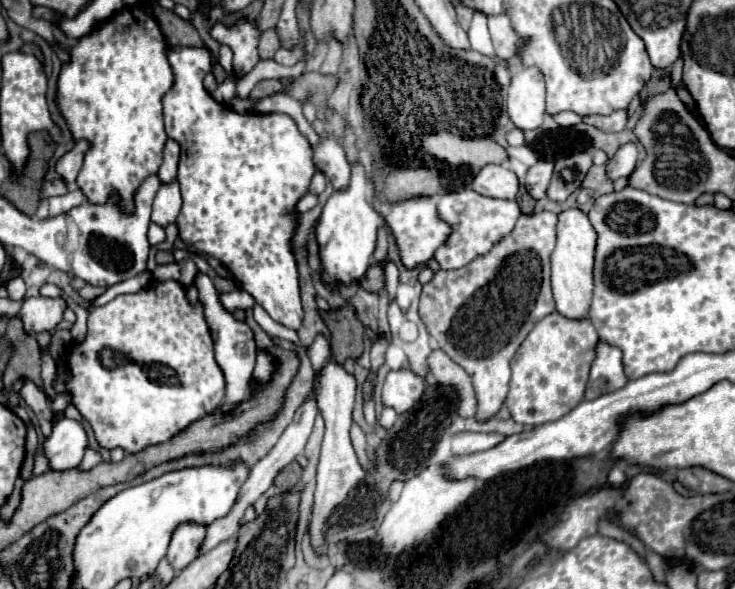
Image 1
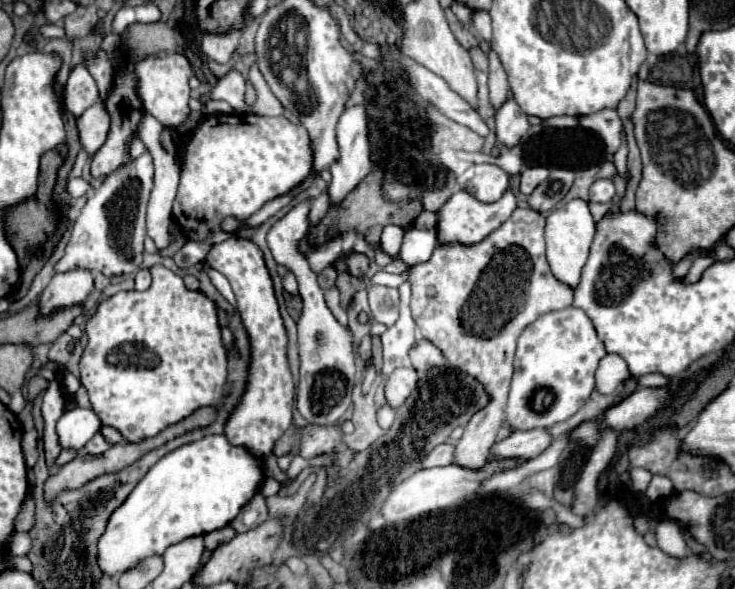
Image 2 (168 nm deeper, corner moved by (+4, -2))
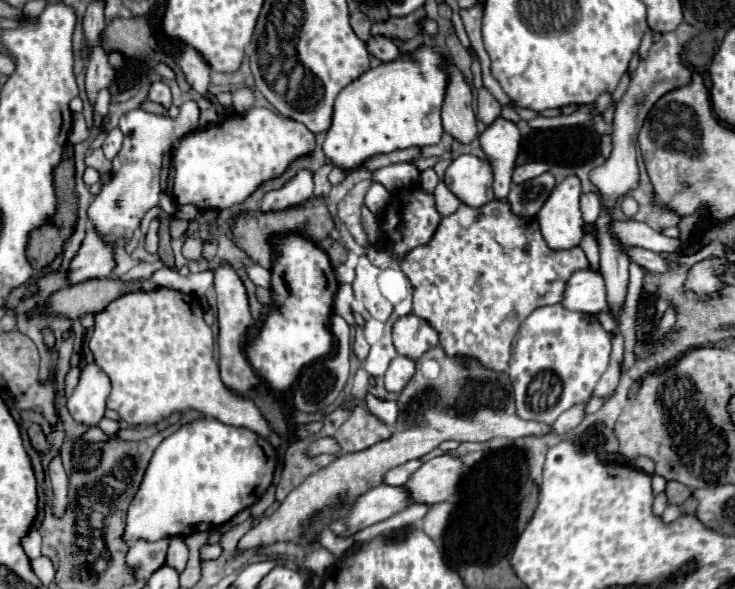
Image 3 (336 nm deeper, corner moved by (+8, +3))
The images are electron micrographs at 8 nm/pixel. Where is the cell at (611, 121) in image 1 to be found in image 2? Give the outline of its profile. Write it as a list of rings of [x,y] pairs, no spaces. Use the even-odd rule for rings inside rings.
[[[634,78],[634,82],[632,82],[628,94],[624,96],[624,100],[622,100],[622,102],[618,104],[618,108],[616,108],[616,112],[618,112],[618,116],[620,116],[622,120],[630,118],[632,112],[634,112],[634,106],[636,106],[636,84],[638,84],[638,80]]]

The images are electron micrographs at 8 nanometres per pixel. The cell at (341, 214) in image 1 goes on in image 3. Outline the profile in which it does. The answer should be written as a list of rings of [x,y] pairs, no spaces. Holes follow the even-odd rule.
[[[422,45],[396,61],[368,69],[336,97],[332,127],[324,141],[324,155],[342,169],[354,169],[378,153],[408,149],[412,145],[436,145],[444,133],[440,107],[444,103],[448,57],[434,47]]]

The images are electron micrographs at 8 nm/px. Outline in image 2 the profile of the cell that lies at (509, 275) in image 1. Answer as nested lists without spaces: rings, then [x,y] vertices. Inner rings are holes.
[[[516,208],[514,214],[488,238],[474,246],[438,246],[432,258],[424,264],[412,266],[410,284],[412,284],[412,318],[422,330],[424,338],[430,340],[446,358],[452,368],[458,368],[466,374],[472,374],[484,390],[488,390],[488,406],[478,410],[470,422],[466,424],[464,436],[456,444],[456,464],[480,468],[488,460],[488,450],[496,442],[496,434],[502,426],[504,406],[508,400],[508,388],[512,380],[512,358],[516,350],[516,340],[536,318],[546,312],[562,310],[572,304],[572,290],[560,284],[546,262],[546,246],[544,246],[544,226],[546,216],[530,210]]]

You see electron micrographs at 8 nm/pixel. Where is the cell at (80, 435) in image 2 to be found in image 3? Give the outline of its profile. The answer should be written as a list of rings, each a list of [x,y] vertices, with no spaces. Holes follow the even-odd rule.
[[[88,363],[82,369],[76,389],[68,397],[68,409],[76,421],[96,425],[104,417],[108,395],[110,395],[108,375],[96,363]]]

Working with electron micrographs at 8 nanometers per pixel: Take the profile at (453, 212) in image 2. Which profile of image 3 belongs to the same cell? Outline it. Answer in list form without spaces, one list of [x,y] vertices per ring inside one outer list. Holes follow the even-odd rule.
[[[500,117],[486,127],[478,139],[494,173],[494,195],[504,199],[512,187],[512,171],[520,151],[520,131],[512,121]]]

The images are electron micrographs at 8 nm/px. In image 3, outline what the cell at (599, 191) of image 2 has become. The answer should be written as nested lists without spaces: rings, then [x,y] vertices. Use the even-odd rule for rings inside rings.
[[[586,193],[580,197],[580,211],[586,223],[596,223],[600,215],[600,199],[594,193]]]

